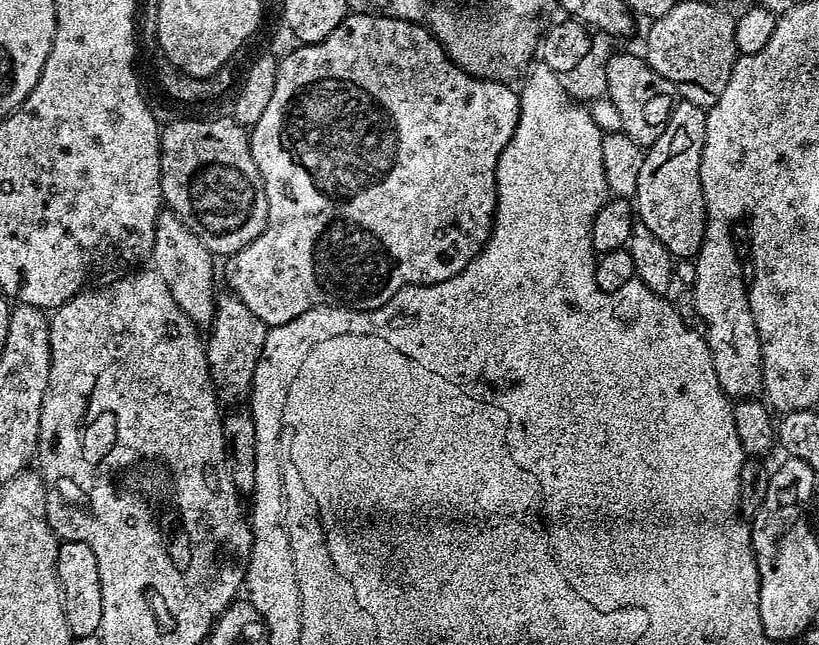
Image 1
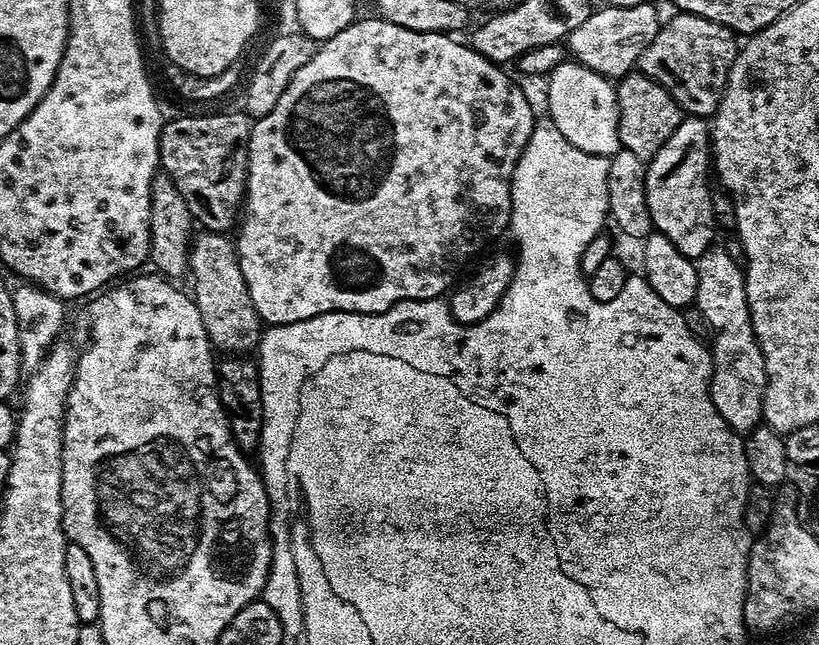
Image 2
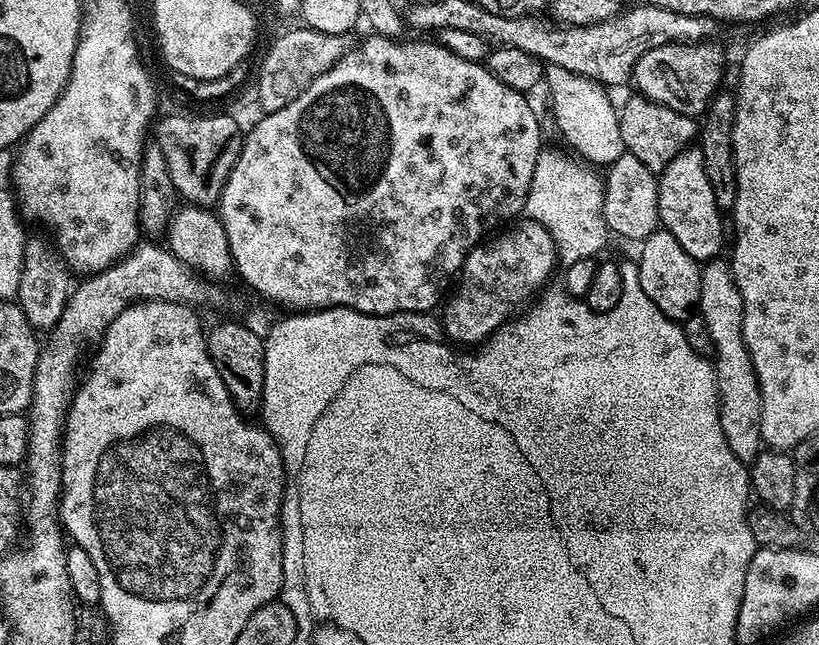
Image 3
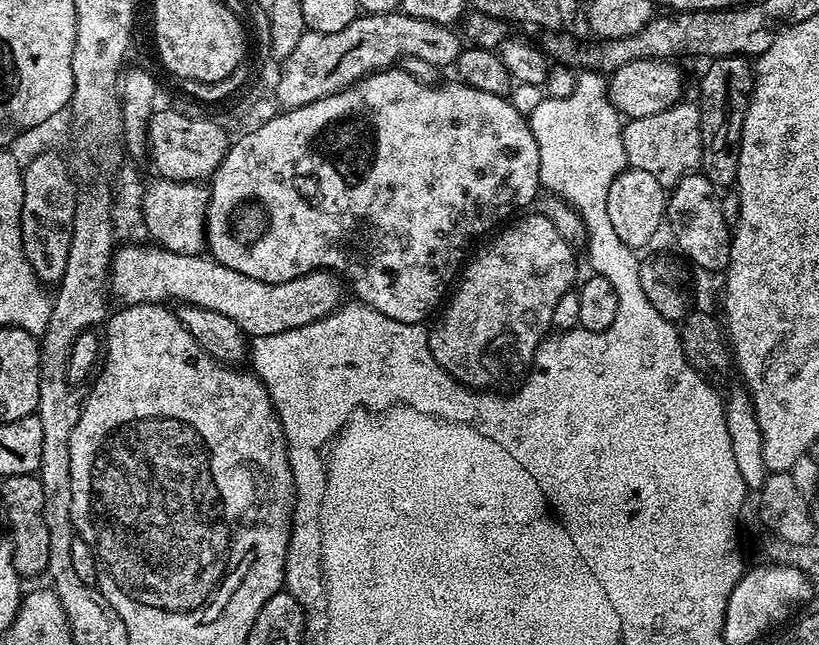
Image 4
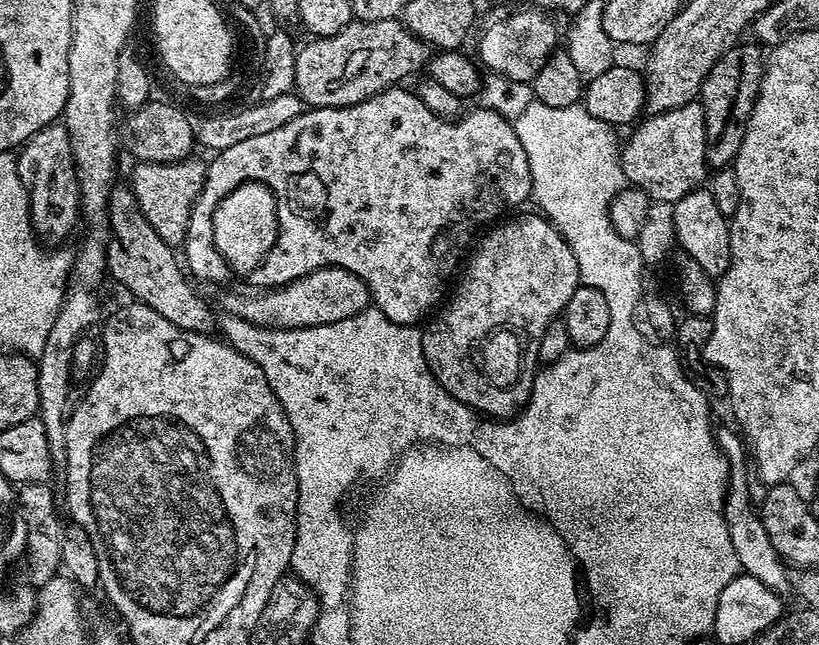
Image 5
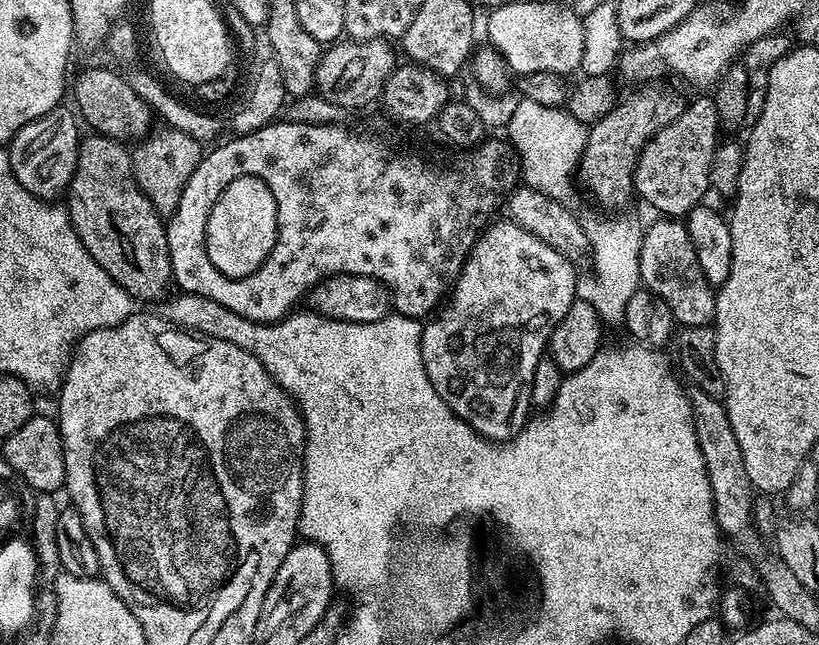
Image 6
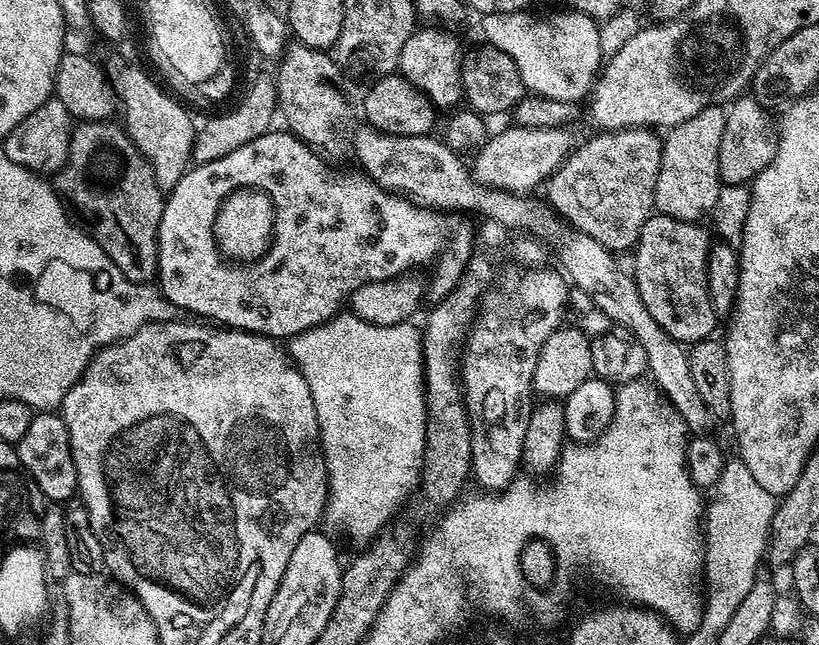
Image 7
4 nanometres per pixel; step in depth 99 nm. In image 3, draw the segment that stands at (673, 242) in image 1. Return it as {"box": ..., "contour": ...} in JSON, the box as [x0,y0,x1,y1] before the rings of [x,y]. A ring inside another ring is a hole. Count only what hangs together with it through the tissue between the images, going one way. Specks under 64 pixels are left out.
{"box":[657,146,724,262],"contour":[[[689,146],[681,150],[675,158],[662,169],[657,179],[657,198],[659,223],[662,228],[674,236],[678,245],[699,262],[717,259],[724,248],[724,224],[720,221],[722,209],[714,202],[714,190],[710,190],[710,178],[706,178],[706,170],[702,162],[699,147]]]}

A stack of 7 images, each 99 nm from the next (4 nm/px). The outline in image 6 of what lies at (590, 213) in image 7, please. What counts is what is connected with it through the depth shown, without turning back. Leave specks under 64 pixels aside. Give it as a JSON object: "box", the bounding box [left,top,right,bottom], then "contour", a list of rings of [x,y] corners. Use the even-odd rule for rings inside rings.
{"box":[578,86,685,208],"contour":[[[644,86],[633,100],[617,103],[597,124],[588,128],[586,146],[578,165],[578,184],[585,188],[604,208],[624,208],[634,200],[636,167],[642,150],[654,134],[684,113],[685,101],[680,101],[664,88]]]}

